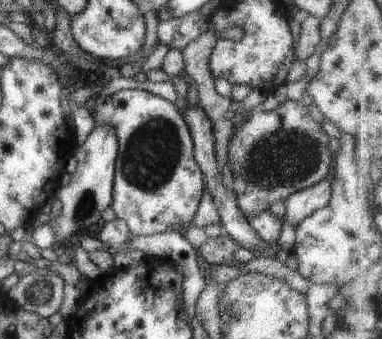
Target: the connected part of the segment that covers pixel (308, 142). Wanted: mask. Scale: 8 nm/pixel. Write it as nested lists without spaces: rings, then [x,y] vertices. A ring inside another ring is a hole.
[[[286,100],[278,108],[265,112],[261,106],[246,111],[244,120],[232,128],[232,139],[228,144],[228,164],[234,180],[236,204],[244,216],[269,210],[272,204],[285,201],[288,196],[303,188],[312,186],[321,180],[331,177],[334,157],[334,132],[326,125],[316,122],[308,107],[298,101]]]

